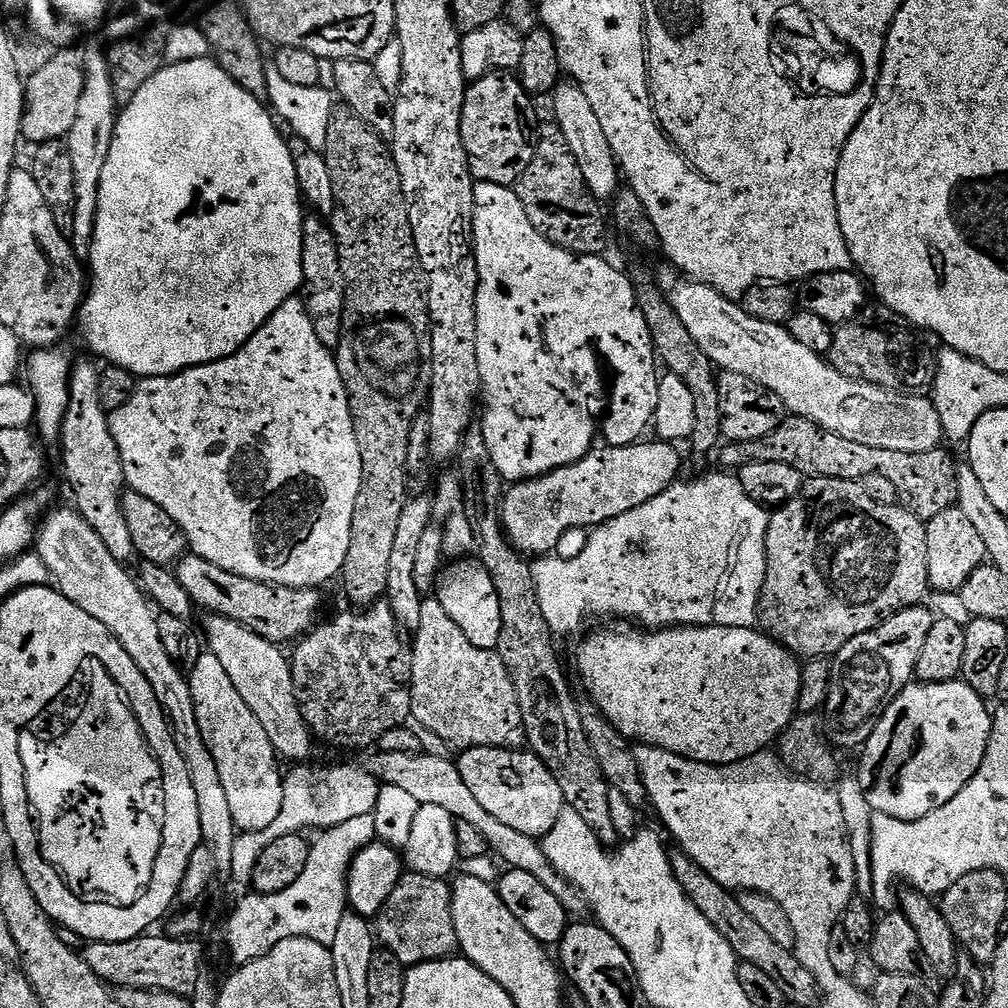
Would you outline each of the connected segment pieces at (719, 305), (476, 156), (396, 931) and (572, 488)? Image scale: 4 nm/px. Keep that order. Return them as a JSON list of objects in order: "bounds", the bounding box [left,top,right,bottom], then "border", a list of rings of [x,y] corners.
[{"bounds":[666,278,945,454],"border":[[[691,278],[679,279],[667,285],[666,295],[670,306],[674,306],[678,318],[682,318],[686,330],[690,330],[690,335],[694,337],[694,342],[702,346],[702,354],[706,354],[706,358],[710,358],[717,369],[746,374],[746,378],[758,382],[768,392],[778,394],[791,415],[810,418],[810,422],[842,438],[850,438],[850,442],[878,446],[878,450],[902,450],[902,454],[922,454],[926,450],[941,447],[945,439],[942,418],[927,395],[909,394],[904,390],[883,388],[865,380],[850,378],[828,363],[825,357],[800,345],[788,333],[787,327],[754,318],[735,299],[722,295],[717,288],[706,283]]]},{"bounds":[462,70,538,188],"border":[[[493,70],[471,81],[464,95],[462,142],[472,175],[482,184],[501,184],[507,188],[519,184],[522,174],[534,162],[538,143],[536,104],[515,75]]]},{"bounds":[374,870,460,966],"border":[[[411,870],[400,877],[398,886],[390,890],[390,898],[382,906],[382,910],[374,917],[374,932],[379,943],[387,951],[398,958],[406,966],[425,964],[431,960],[447,960],[457,955],[460,943],[454,930],[454,914],[452,913],[452,886],[447,879],[439,876],[427,876]]]},{"bounds":[502,439,680,558],"border":[[[653,439],[653,444],[637,442],[626,446],[593,447],[581,460],[549,472],[547,476],[535,476],[532,480],[513,483],[505,491],[502,515],[504,530],[509,540],[529,558],[539,558],[555,553],[560,539],[575,528],[591,530],[610,522],[638,506],[646,506],[650,498],[658,498],[671,484],[677,483],[680,472],[680,452],[675,443]]]}]

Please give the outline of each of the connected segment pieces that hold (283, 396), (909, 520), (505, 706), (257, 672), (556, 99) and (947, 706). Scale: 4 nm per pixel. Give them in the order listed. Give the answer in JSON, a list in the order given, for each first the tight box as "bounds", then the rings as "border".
[{"bounds":[100,299,364,588],"border":[[[303,299],[287,300],[230,358],[187,368],[175,376],[149,376],[140,383],[130,370],[108,366],[100,373],[100,393],[102,406],[111,414],[108,425],[114,434],[114,442],[118,442],[127,487],[141,492],[150,498],[150,502],[158,502],[162,510],[166,510],[166,514],[178,522],[193,553],[220,566],[222,570],[230,570],[230,574],[291,588],[320,588],[327,580],[335,576],[337,579],[343,573],[352,541],[354,510],[358,494],[364,487],[362,454],[354,434],[348,391],[342,382],[333,349],[326,347],[318,334],[314,334],[314,322],[310,322],[310,314]]]},{"bounds":[756,476,930,660],"border":[[[825,476],[805,479],[802,490],[797,496],[790,502],[781,504],[769,515],[766,550],[768,551],[768,565],[764,585],[760,591],[760,605],[756,619],[759,627],[767,635],[784,645],[793,656],[804,660],[835,657],[836,652],[842,650],[842,646],[846,646],[846,642],[850,642],[850,638],[858,638],[858,634],[866,634],[870,630],[874,630],[883,620],[890,619],[895,612],[923,605],[930,591],[928,567],[926,566],[925,521],[919,520],[911,510],[900,504],[882,506],[882,502],[874,502],[874,498],[870,498],[870,494],[866,494],[863,483],[855,480],[826,478]]]},{"bounds":[411,598,525,750],"border":[[[424,598],[421,602],[422,614],[420,615],[420,623],[414,632],[414,638],[411,641],[412,649],[412,720],[422,722],[422,726],[426,726],[426,730],[434,730],[434,734],[438,734],[438,738],[442,738],[449,746],[456,750],[466,748],[515,748],[519,749],[525,743],[524,738],[524,719],[522,718],[522,710],[518,702],[518,694],[514,682],[510,678],[510,674],[506,670],[506,662],[502,662],[500,653],[490,649],[479,649],[466,638],[462,630],[458,628],[454,619],[446,614],[445,607],[442,602],[436,598]]]},{"bounds":[202,615,314,762],"border":[[[209,615],[207,619],[202,627],[207,651],[222,662],[226,674],[230,674],[230,682],[234,682],[234,688],[238,694],[242,694],[242,702],[246,702],[246,706],[254,710],[254,718],[262,722],[262,730],[266,730],[277,757],[296,760],[292,762],[307,761],[304,759],[312,752],[314,737],[308,723],[302,718],[300,703],[296,701],[289,657],[283,656],[280,653],[283,651],[277,645],[230,618]]]},{"bounds":[550,82,622,198],"border":[[[561,82],[556,85],[555,92],[551,93],[550,100],[556,111],[556,120],[560,123],[559,135],[572,147],[572,153],[578,158],[586,186],[597,198],[615,197],[622,184],[622,169],[610,146],[610,138],[606,138],[606,130],[602,130],[602,121],[594,112],[590,98],[580,89],[579,84]]]},{"bounds":[858,679,993,820],"border":[[[963,679],[947,680],[941,684],[913,682],[903,688],[892,705],[882,714],[874,734],[862,746],[864,757],[860,760],[858,779],[870,802],[873,813],[893,820],[926,818],[934,810],[946,806],[982,766],[986,746],[992,733],[993,713],[988,712],[985,697],[979,696]]]}]

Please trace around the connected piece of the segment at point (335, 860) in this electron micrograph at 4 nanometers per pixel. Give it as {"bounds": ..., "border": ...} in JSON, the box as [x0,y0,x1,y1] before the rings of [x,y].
{"bounds":[228,815,377,965],"border":[[[349,815],[346,822],[333,828],[323,829],[320,836],[310,844],[310,858],[306,858],[306,870],[298,877],[294,886],[278,890],[278,894],[261,896],[251,894],[236,904],[236,909],[228,916],[228,952],[233,965],[249,964],[266,955],[278,942],[286,938],[310,938],[319,944],[331,946],[338,925],[342,923],[348,902],[348,871],[352,860],[367,844],[377,839],[375,818]]]}

